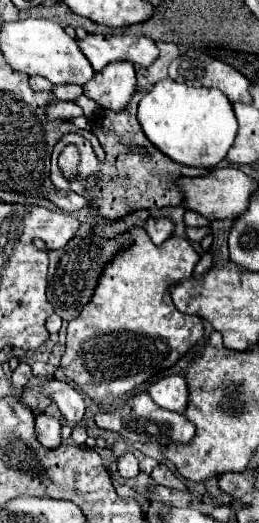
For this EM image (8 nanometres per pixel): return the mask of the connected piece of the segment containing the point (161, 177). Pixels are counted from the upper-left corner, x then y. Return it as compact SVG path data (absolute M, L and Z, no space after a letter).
M135 93L129 101L127 109L113 113L107 111L107 115L93 121L93 133L101 141L107 159L101 169L101 181L99 189L77 189L79 195L91 199L91 207L99 211L99 215L109 219L121 219L129 211L137 209L163 209L163 207L175 207L183 203L183 191L179 191L179 163L171 161L167 155L163 155L157 147L149 143L145 133L141 131L141 125L137 121L137 103L143 93Z

